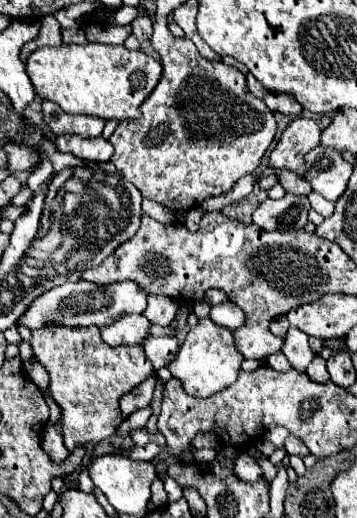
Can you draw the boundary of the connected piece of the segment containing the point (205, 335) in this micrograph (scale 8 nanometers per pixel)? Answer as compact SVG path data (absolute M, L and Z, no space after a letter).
M201 319L185 337L183 345L179 347L175 359L169 363L169 371L173 377L181 379L183 389L195 397L211 397L229 385L235 383L241 371L243 355L235 345L233 331L229 327L217 325L213 319Z

